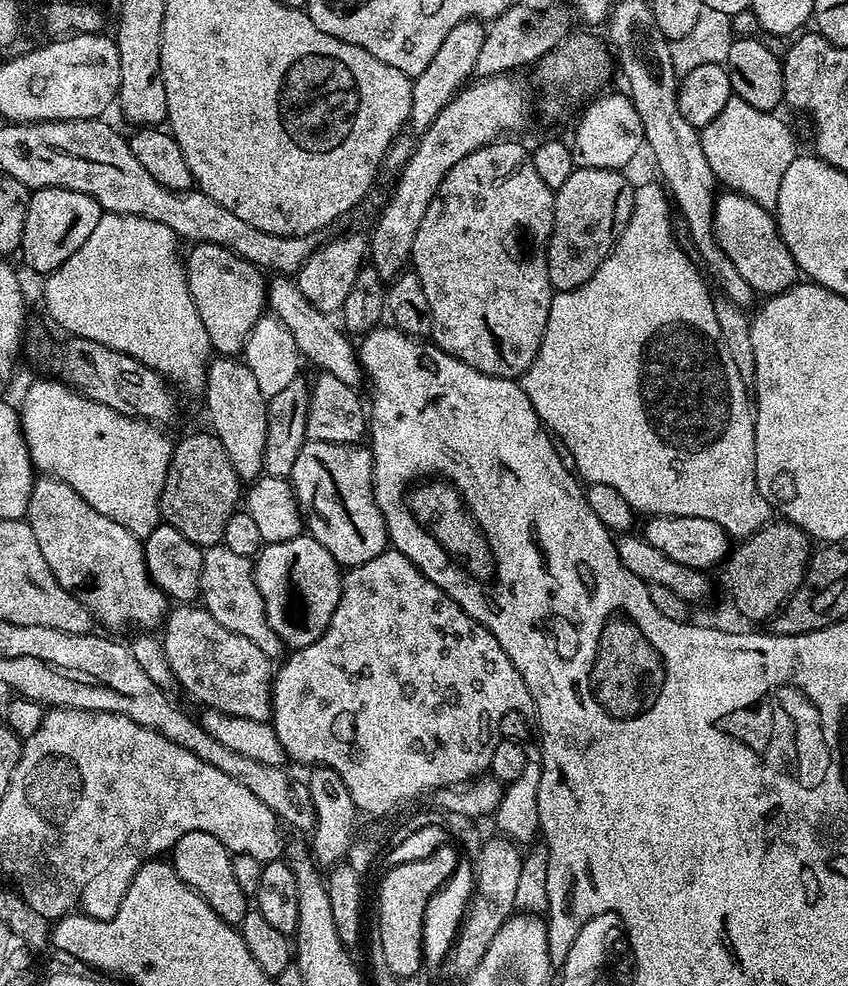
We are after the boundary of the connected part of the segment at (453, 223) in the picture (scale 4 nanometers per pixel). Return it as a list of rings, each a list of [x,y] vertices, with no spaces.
[[[500,140],[490,144],[483,144],[481,148],[474,149],[466,158],[462,158],[446,174],[440,183],[440,188],[434,194],[430,206],[426,206],[426,214],[418,226],[418,234],[414,234],[412,247],[411,267],[417,278],[422,282],[422,291],[426,294],[426,302],[430,302],[430,318],[432,319],[431,339],[437,348],[441,348],[450,356],[456,356],[462,362],[474,366],[487,376],[502,376],[505,378],[520,378],[527,373],[540,349],[540,339],[544,337],[544,327],[548,311],[552,305],[554,289],[548,280],[548,239],[552,237],[552,202],[553,189],[538,178],[534,170],[534,162],[529,149],[515,144],[512,140]]]

